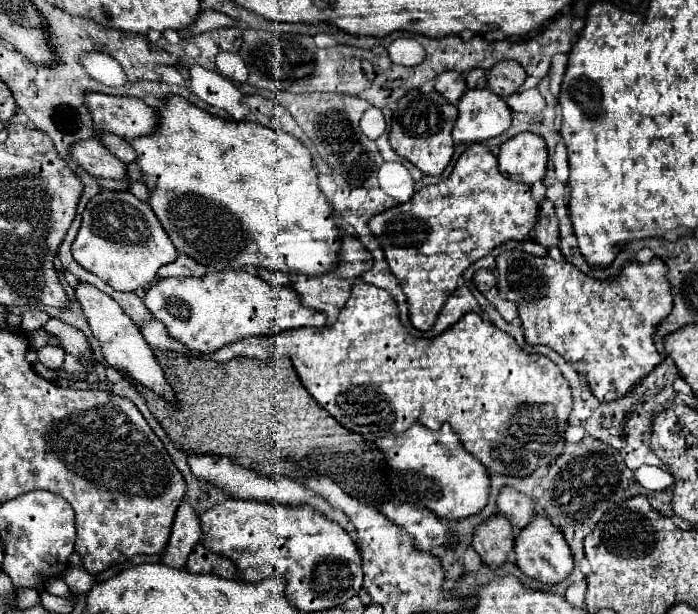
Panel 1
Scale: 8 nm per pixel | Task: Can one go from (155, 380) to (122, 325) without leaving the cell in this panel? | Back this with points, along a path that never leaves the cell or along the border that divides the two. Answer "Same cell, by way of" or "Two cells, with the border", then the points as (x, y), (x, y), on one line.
Same cell, by way of (131, 353)

